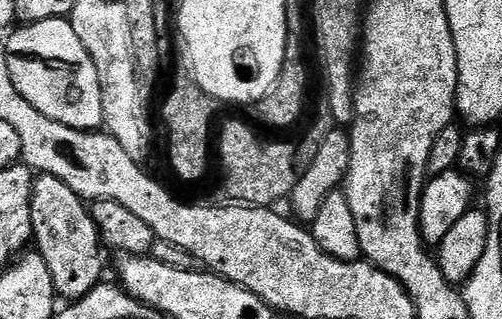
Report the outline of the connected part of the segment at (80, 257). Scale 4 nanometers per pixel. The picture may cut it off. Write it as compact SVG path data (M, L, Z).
M39 174L31 186L31 215L33 216L33 246L49 268L53 288L60 299L79 302L104 281L103 239L93 220L88 203L57 176Z

